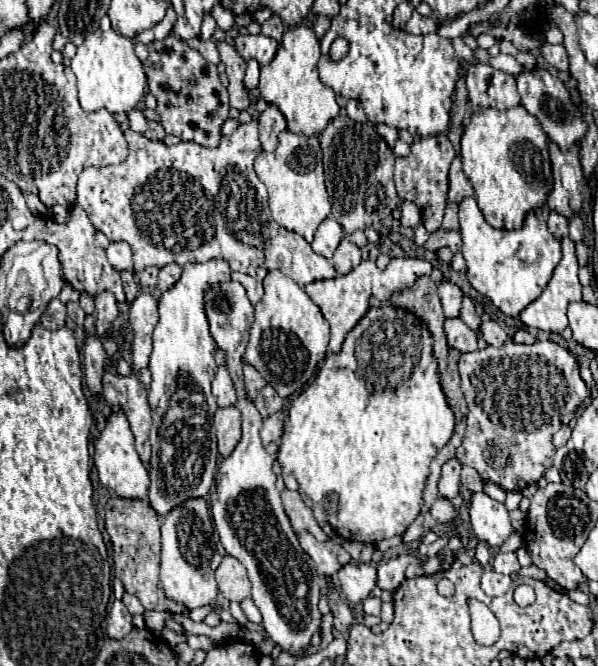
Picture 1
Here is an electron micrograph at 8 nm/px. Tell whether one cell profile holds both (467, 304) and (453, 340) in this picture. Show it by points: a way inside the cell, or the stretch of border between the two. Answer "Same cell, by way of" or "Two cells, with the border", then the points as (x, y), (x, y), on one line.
Two cells, with the border (459, 317), (462, 319), (462, 322), (464, 322), (464, 324), (466, 324), (466, 326), (468, 326), (470, 330), (473, 330), (479, 337)

